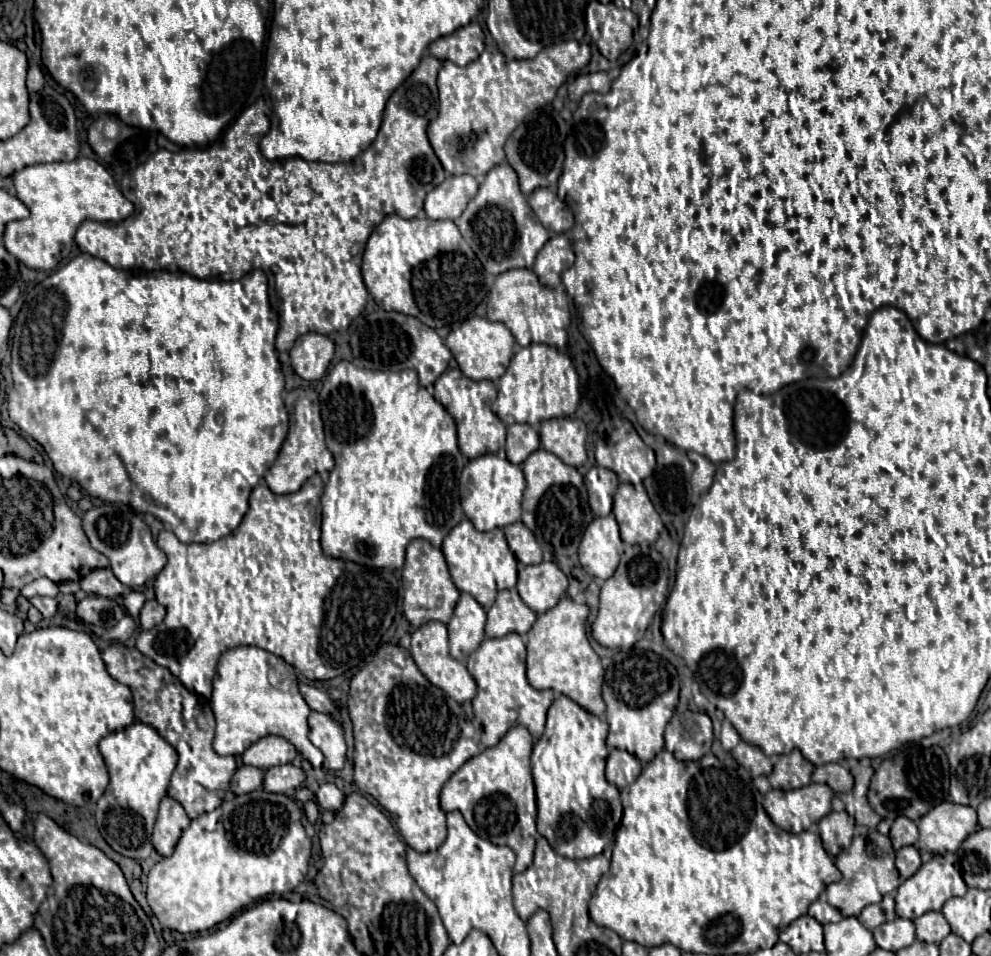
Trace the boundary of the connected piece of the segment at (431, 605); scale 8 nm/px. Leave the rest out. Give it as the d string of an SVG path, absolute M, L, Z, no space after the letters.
M414 539L406 549L402 587L404 587L404 617L414 627L422 627L426 621L448 623L454 613L454 605L460 597L460 591L456 589L456 585L452 583L452 577L448 573L448 565L446 565L442 551L432 547L424 539Z

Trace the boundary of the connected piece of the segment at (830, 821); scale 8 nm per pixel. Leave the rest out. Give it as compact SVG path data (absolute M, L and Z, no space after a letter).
M832 811L826 817L822 817L818 823L818 831L820 831L826 853L836 857L842 849L846 849L852 841L854 827L856 827L856 823L846 811L842 811L842 813Z

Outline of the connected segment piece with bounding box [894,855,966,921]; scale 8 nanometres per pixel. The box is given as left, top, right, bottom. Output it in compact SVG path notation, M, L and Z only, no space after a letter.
M934 855L928 863L924 863L918 873L914 873L914 877L908 877L896 891L896 915L902 919L916 919L928 911L940 911L942 905L956 895L964 895L966 893L966 883L962 881L962 873L960 869L948 863L944 857Z

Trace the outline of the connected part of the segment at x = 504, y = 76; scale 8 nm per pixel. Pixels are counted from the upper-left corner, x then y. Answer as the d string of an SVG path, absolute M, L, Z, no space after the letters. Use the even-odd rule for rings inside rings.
M572 39L544 47L534 59L508 61L497 48L488 46L476 61L468 63L466 67L444 61L442 69L438 71L440 109L438 117L428 125L428 139L446 173L468 173L476 177L488 173L494 165L502 163L504 143L508 135L534 109L552 103L558 87L568 77L588 65L590 60L589 45ZM518 89L526 89L526 97L514 97L512 93L504 93Z

